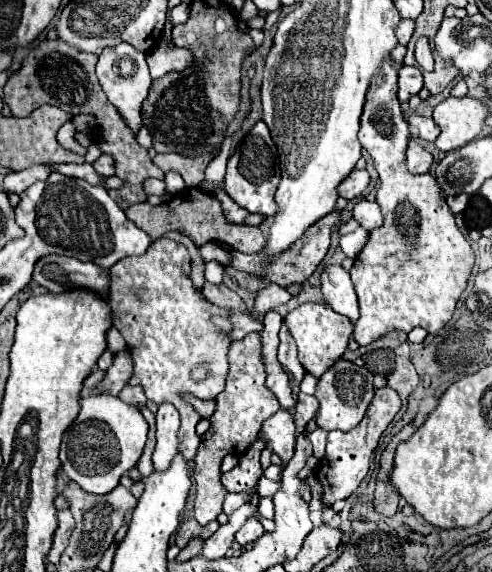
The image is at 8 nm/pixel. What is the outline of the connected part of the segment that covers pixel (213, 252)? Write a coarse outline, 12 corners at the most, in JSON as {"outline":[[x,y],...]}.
{"outline":[[211,242],[199,248],[205,263],[217,260],[230,265],[228,250]]}

